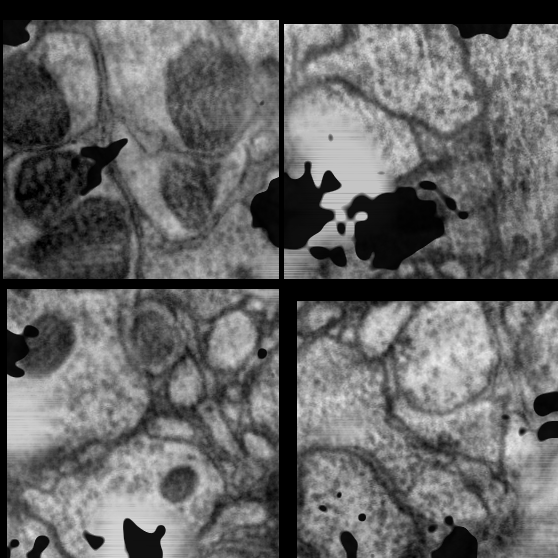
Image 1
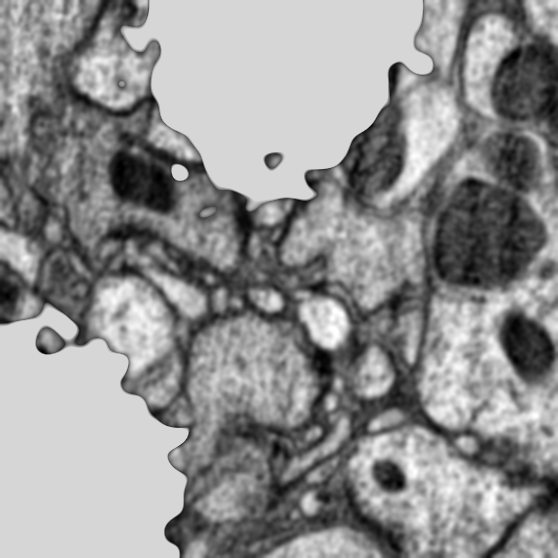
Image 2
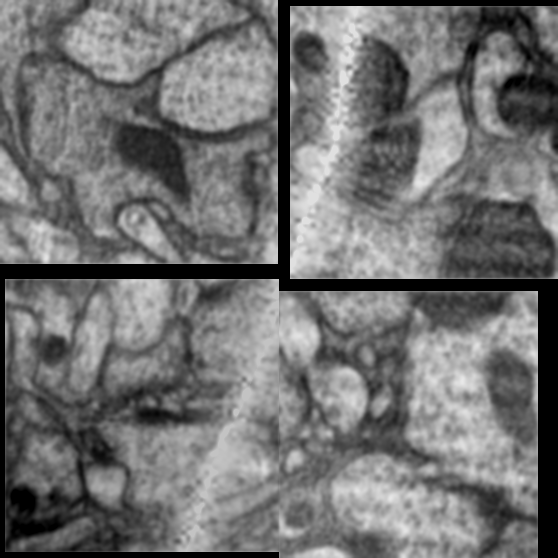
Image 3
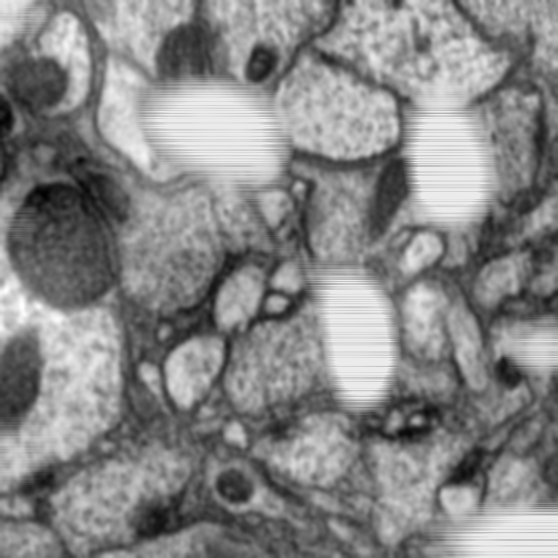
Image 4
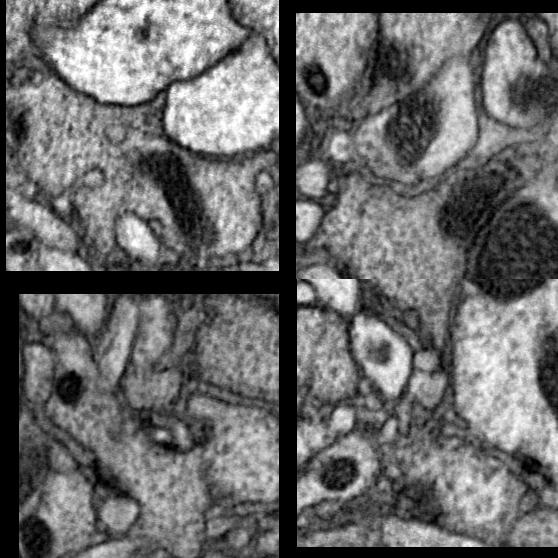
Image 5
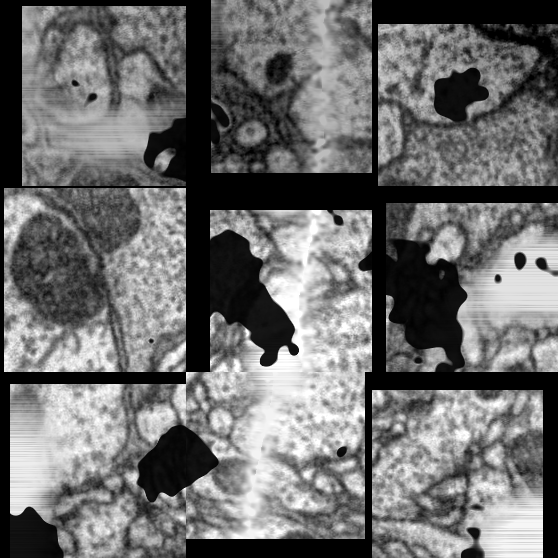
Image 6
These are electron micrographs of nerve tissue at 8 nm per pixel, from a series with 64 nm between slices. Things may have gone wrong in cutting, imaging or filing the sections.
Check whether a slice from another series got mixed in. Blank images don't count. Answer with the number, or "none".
none

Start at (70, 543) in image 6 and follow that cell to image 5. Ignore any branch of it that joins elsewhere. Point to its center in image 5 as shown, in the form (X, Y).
(528, 503)

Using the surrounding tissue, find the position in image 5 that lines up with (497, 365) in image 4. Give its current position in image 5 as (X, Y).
(78, 379)

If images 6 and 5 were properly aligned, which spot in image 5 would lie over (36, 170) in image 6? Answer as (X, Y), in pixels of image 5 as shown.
(557, 165)

